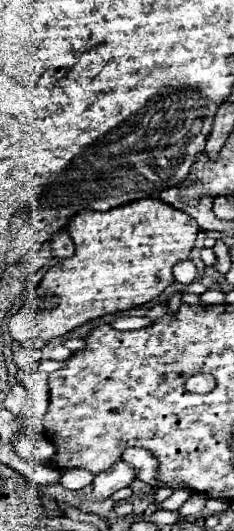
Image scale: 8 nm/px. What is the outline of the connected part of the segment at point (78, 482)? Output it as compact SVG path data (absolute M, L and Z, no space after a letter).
M64 469L60 473L62 473L60 485L64 485L70 491L80 491L80 489L92 485L92 479L94 479L94 475L84 469Z

